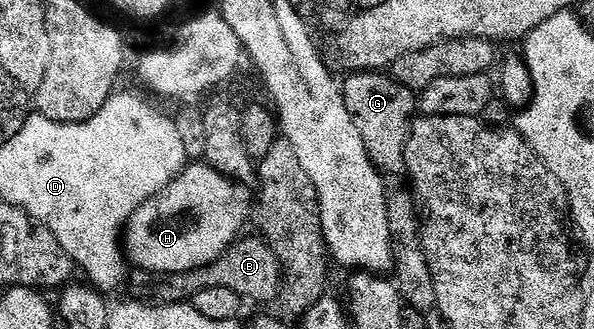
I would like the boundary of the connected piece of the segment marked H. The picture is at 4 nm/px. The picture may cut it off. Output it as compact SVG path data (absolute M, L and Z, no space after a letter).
M187 165L159 194L136 208L126 223L124 250L129 261L153 274L188 272L212 264L245 231L246 217L252 214L252 194L246 190L245 185L236 184L211 166Z

